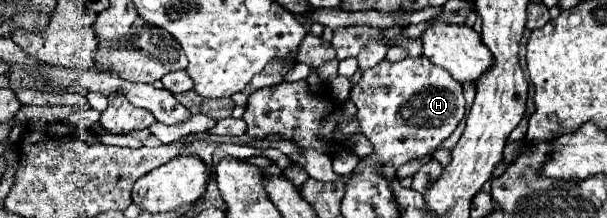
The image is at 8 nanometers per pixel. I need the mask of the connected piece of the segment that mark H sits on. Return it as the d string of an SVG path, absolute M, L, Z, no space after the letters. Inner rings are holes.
M424 55L406 57L396 63L380 61L362 73L350 91L350 101L358 109L362 135L374 145L374 155L366 157L353 173L362 171L364 165L390 163L400 167L410 159L424 157L454 133L466 111L462 85L450 73L444 73L444 69L432 65Z

